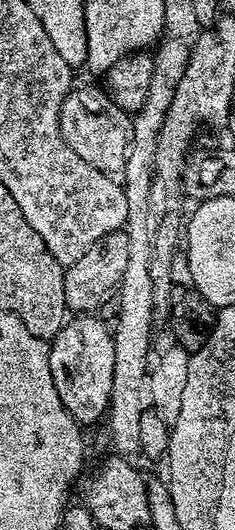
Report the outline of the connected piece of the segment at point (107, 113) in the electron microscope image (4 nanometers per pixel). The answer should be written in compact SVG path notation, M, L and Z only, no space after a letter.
M73 87L60 107L60 133L82 162L116 178L123 173L134 143L133 117L118 107L103 87L100 88Z

